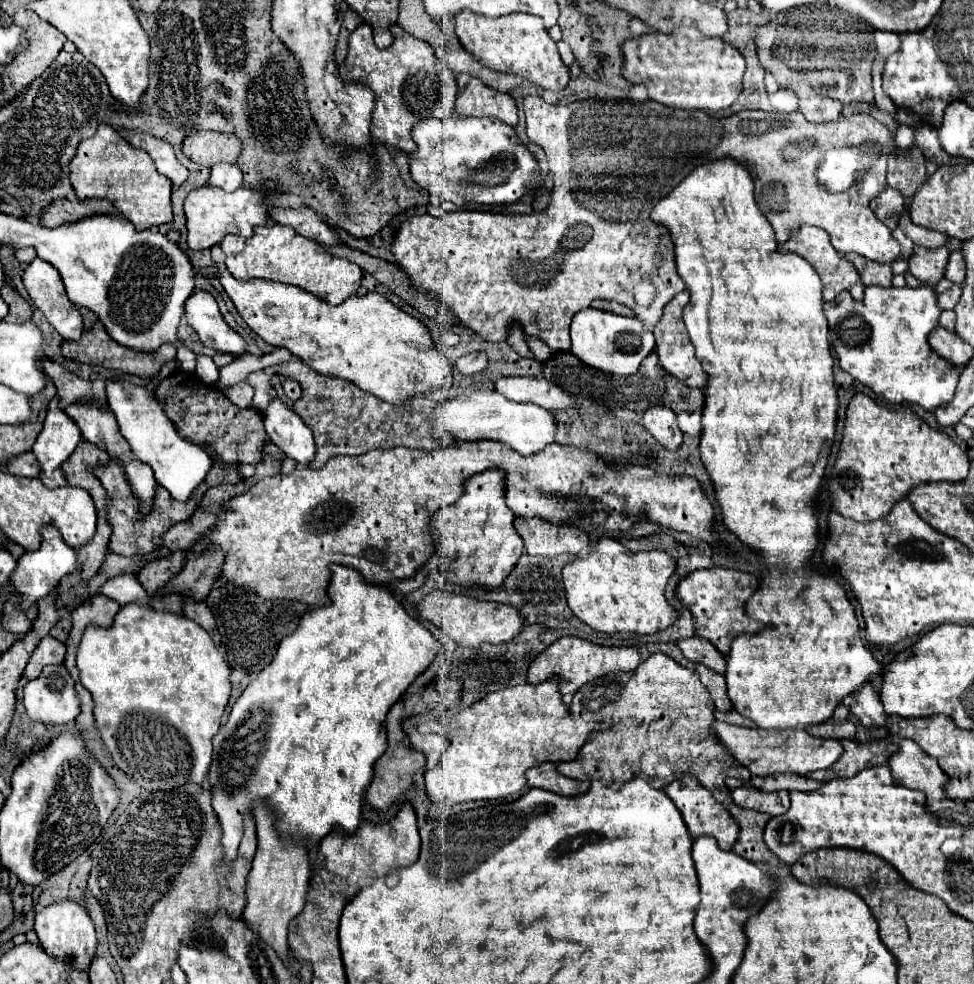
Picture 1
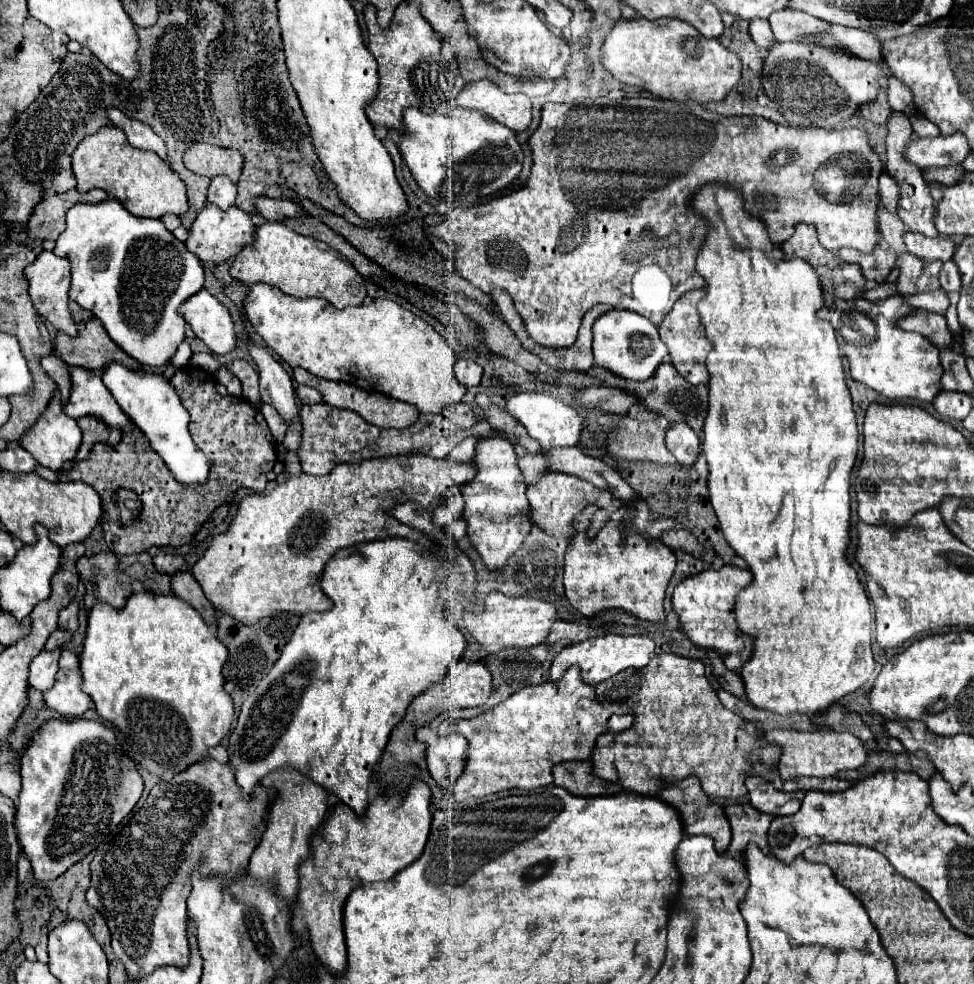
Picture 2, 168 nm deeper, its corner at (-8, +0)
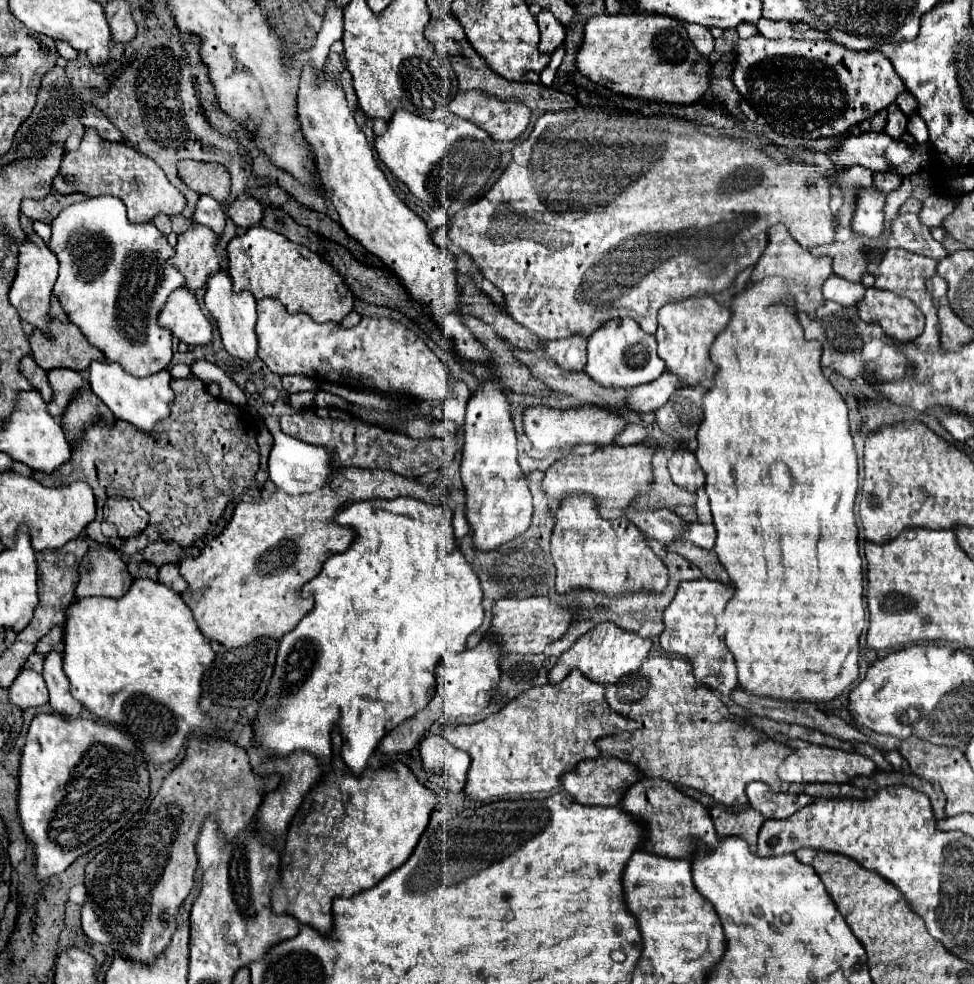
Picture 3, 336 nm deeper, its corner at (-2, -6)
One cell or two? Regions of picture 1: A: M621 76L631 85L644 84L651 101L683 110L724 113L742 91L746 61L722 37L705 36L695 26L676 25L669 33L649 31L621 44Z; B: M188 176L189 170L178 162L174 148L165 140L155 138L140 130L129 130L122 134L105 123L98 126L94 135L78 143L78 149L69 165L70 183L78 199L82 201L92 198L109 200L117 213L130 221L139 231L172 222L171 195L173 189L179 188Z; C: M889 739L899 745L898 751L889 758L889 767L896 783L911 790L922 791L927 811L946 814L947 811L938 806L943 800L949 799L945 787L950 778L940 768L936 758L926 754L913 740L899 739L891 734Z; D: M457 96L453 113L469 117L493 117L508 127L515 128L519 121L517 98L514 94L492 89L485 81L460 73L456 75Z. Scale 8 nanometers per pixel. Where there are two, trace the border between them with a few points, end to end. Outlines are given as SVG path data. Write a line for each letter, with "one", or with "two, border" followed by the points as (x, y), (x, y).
A: one
B: two, border (123, 134), (134, 147), (142, 149), (149, 156), (156, 169), (171, 182), (173, 188)
C: one
D: one

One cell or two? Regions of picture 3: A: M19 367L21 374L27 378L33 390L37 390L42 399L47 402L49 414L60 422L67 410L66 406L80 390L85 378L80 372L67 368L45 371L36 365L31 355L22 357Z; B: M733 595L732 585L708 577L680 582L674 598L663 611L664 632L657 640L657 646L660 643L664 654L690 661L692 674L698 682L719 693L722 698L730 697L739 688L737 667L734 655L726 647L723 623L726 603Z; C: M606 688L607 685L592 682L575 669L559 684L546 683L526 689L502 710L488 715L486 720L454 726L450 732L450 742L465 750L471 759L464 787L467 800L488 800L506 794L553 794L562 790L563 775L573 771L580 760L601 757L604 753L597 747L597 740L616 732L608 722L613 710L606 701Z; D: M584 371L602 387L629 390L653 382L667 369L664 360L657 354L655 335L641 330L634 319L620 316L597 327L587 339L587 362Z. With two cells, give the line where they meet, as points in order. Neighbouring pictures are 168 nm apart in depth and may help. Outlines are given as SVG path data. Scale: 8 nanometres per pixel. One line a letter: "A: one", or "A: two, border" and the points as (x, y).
A: two, border (46, 371), (47, 382), (52, 390), (51, 400), (47, 403)
B: one
C: one
D: one

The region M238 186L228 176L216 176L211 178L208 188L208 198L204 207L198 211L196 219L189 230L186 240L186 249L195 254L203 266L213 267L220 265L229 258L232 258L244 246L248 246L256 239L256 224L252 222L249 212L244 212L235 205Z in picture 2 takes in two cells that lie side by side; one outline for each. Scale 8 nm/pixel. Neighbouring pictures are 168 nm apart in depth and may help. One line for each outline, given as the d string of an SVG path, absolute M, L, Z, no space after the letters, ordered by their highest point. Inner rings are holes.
M216 176L215 178L211 178L210 187L207 191L207 202L212 202L217 208L226 210L235 205L237 192L237 183L229 180L228 176Z
M206 202L204 207L198 211L196 219L189 230L186 240L186 249L195 254L203 266L213 267L220 265L229 258L232 258L244 246L248 246L256 239L256 224L252 222L252 216L249 212L244 212L241 208L233 205L231 208L221 210L212 202Z

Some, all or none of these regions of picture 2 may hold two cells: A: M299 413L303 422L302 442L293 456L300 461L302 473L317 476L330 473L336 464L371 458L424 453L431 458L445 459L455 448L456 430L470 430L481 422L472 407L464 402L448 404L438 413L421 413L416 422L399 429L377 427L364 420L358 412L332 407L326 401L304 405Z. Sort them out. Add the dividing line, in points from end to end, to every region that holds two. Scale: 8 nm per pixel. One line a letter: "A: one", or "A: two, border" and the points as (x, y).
A: one

